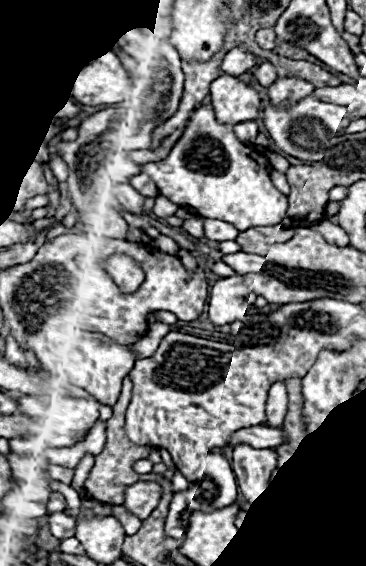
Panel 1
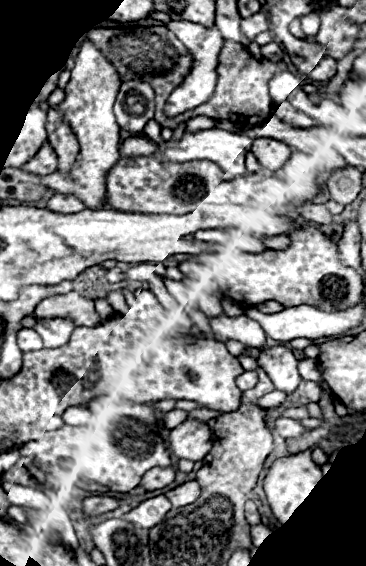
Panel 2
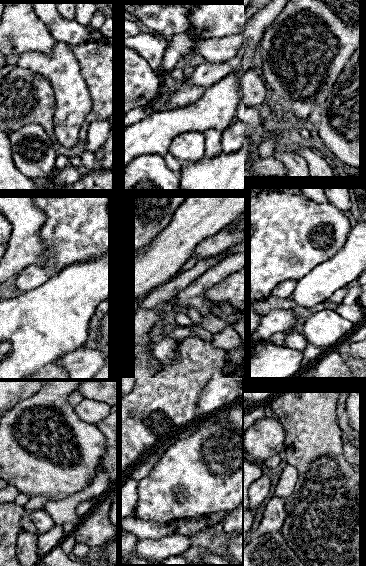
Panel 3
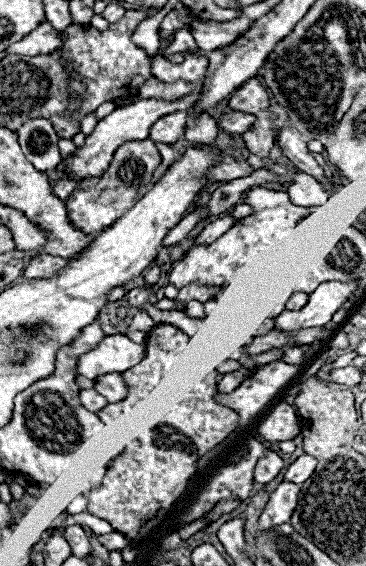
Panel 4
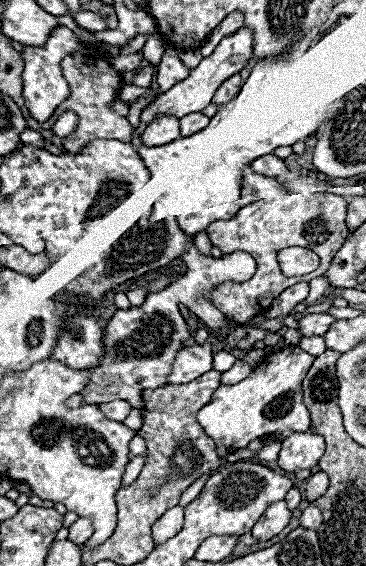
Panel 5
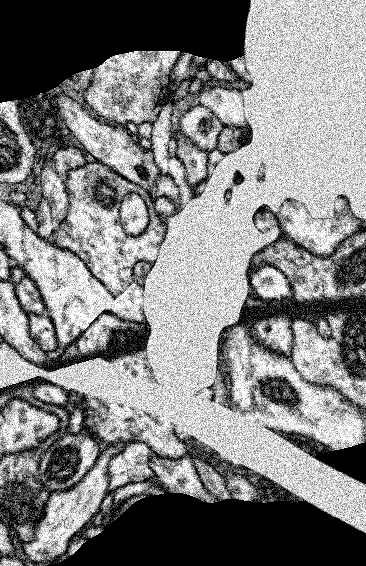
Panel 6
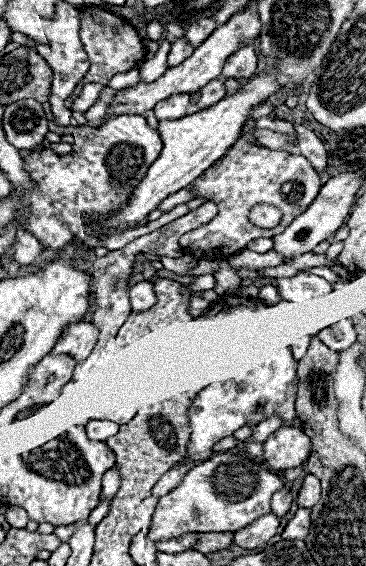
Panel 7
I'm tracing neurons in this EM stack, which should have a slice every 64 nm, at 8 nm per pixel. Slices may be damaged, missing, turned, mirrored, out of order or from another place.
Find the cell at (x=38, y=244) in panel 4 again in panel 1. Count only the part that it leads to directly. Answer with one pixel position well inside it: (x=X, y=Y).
(x=252, y=466)

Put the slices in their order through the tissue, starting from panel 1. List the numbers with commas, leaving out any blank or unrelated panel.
1, 5, 6, 7, 3, 2, 4

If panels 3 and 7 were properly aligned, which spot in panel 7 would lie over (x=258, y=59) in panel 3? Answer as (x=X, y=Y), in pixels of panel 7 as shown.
(x=253, y=34)

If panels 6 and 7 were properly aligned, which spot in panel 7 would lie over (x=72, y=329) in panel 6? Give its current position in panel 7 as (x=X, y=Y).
(x=169, y=137)

